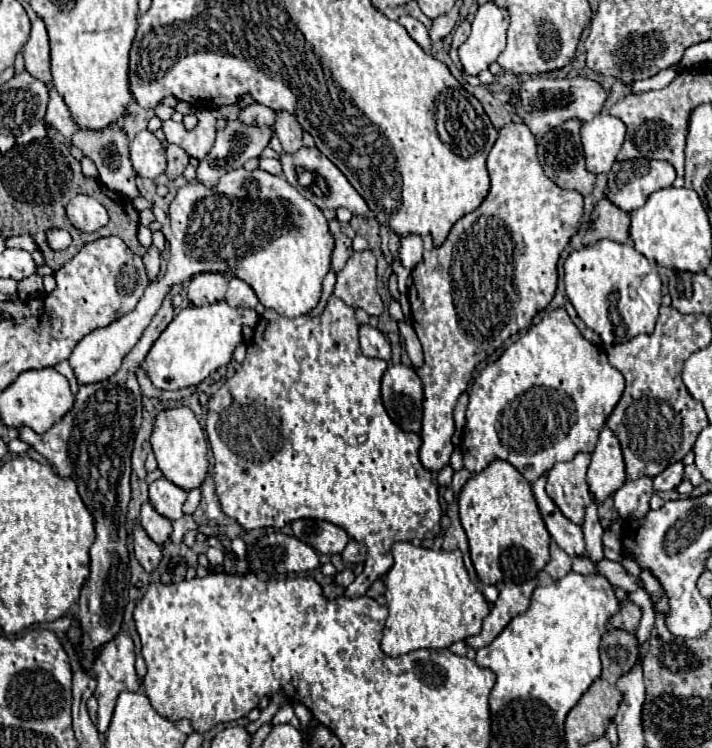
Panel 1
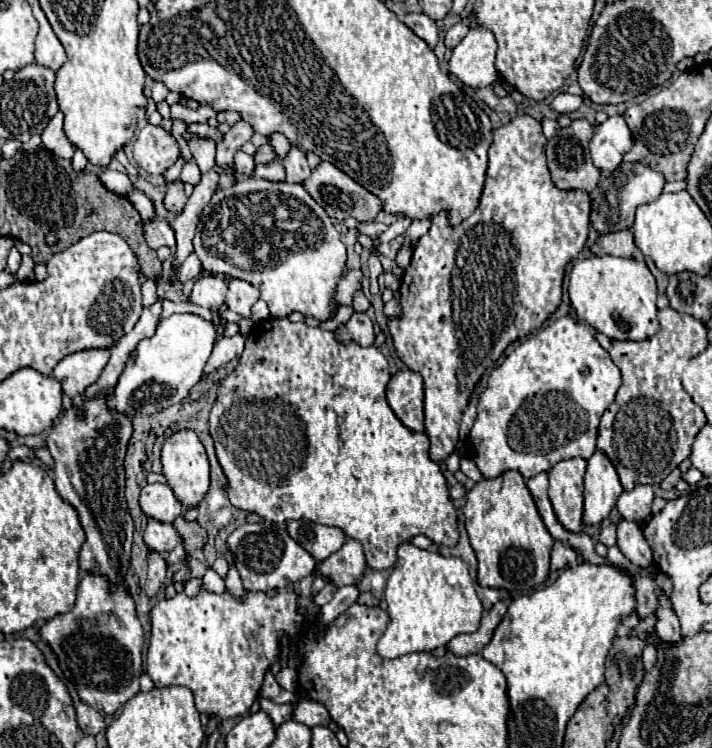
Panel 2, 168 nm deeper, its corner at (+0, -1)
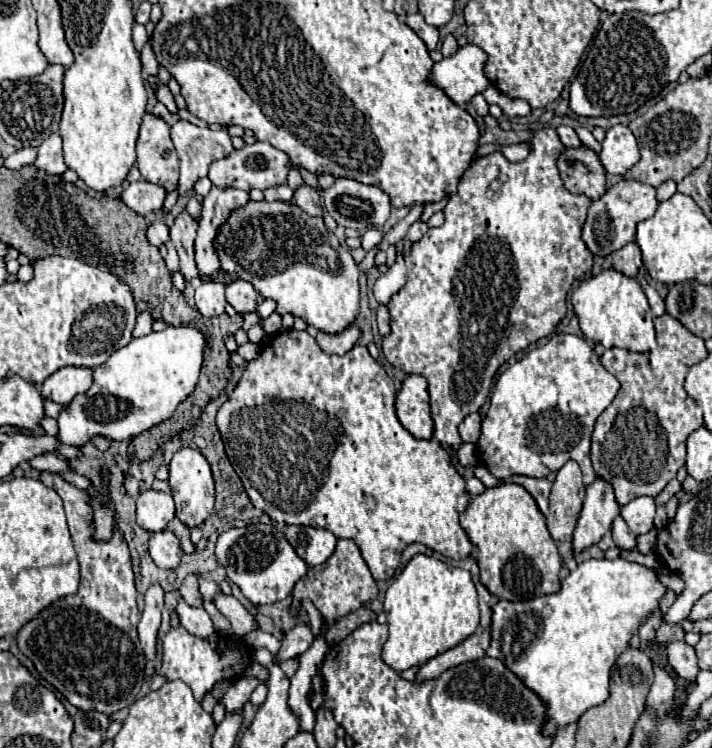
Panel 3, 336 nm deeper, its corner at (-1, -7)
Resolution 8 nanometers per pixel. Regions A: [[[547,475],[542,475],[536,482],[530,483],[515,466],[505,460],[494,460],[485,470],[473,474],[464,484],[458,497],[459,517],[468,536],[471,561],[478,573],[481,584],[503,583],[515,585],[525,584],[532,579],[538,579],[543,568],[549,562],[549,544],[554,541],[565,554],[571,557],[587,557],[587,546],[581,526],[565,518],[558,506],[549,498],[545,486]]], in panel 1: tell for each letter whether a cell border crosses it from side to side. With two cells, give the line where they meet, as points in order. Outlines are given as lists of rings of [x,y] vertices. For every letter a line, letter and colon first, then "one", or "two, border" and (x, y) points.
A: two, border (531, 483), (533, 498), (551, 540)

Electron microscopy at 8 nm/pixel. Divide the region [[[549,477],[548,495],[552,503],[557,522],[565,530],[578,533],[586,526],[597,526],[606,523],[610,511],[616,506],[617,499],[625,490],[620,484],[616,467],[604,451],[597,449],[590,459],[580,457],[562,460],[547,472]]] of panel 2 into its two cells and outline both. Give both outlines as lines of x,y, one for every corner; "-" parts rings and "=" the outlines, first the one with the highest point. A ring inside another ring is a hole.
597,449
587,459
583,479
584,524
599,527
606,523
610,511
624,491
616,467
604,451
=
576,457
562,460
547,472
549,477
548,495
557,522
565,530
578,533
584,531
583,479
587,460

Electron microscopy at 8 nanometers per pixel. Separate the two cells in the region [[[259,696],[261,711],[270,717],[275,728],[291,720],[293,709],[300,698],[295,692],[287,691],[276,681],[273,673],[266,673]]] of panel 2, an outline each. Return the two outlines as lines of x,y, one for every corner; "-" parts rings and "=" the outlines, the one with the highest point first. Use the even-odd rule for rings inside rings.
266,673
264,678
264,683
262,683
261,692
263,697
268,697
268,699
278,702
279,704
297,704
300,698
295,692
287,691
280,686
276,681
273,673
=
262,695
259,696
259,705
261,711
264,711
264,713
270,717
275,728
291,720
293,709
295,709
296,706
295,704
279,704

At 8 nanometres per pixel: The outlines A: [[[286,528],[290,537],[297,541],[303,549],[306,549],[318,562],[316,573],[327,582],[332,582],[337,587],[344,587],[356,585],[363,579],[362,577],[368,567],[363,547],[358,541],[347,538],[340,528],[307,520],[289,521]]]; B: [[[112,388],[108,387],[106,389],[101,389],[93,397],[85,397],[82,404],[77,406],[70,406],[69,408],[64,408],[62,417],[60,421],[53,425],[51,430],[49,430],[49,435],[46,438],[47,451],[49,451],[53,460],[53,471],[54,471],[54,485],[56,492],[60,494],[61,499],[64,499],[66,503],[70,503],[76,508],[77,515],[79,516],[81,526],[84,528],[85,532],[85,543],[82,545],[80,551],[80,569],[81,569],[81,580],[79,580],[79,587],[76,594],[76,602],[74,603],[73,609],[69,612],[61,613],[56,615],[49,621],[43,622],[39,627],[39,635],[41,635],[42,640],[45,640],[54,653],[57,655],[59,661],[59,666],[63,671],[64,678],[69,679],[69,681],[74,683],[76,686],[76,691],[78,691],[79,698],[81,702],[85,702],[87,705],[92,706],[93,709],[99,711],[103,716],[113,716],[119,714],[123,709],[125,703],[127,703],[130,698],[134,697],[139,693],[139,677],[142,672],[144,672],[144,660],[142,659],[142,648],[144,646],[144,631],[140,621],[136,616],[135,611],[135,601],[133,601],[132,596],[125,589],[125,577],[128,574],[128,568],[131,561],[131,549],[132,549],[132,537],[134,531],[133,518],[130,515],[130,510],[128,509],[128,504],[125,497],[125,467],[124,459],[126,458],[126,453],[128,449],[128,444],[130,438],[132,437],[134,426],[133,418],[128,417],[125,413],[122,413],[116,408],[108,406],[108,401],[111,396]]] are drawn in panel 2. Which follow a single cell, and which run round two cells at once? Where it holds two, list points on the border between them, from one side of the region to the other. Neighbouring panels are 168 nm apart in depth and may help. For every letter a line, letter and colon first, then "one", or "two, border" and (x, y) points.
A: two, border (346, 537), (334, 552), (318, 563)
B: two, border (82, 575), (85, 572), (102, 574), (112, 587), (123, 587)

